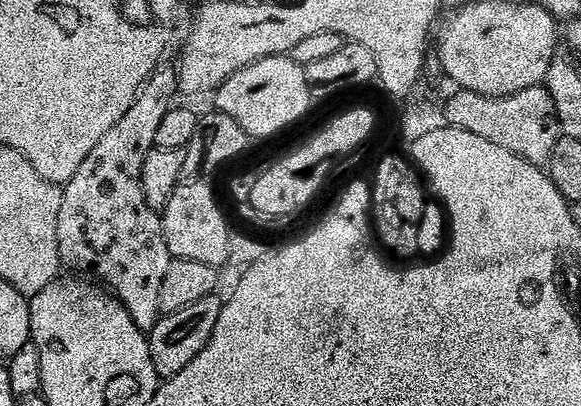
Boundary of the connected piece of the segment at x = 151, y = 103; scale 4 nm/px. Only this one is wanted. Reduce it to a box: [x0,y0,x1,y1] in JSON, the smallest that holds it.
[58,63,182,331]

